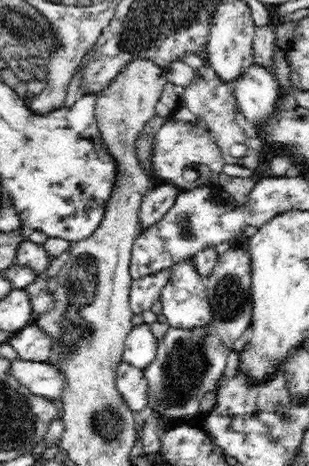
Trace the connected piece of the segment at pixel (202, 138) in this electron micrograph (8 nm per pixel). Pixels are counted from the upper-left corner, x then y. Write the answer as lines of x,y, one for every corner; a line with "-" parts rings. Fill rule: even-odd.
177,119
175,122
169,120
159,128
153,141
151,173
178,190
193,190
211,185
223,172
225,164
218,143
203,126
192,126
191,123
179,122

